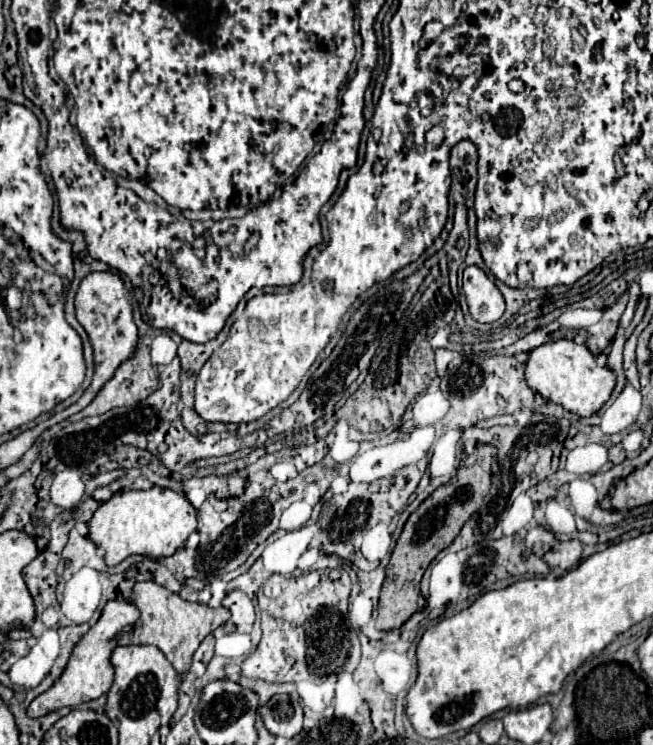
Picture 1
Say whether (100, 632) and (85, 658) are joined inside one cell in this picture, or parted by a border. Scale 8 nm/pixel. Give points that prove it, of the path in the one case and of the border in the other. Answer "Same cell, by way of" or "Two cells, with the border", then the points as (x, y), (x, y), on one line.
Same cell, by way of (94, 645)

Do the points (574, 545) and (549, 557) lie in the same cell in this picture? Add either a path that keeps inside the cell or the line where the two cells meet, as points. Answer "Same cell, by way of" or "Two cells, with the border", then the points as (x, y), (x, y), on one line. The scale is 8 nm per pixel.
Same cell, by way of (564, 555)

